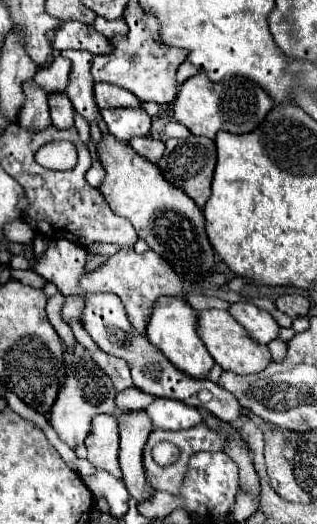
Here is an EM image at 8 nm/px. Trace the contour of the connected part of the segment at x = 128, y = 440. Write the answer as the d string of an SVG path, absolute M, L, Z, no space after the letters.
M130 411L118 417L120 423L120 469L128 493L136 503L150 499L156 491L150 487L144 471L144 445L152 433L146 411Z

